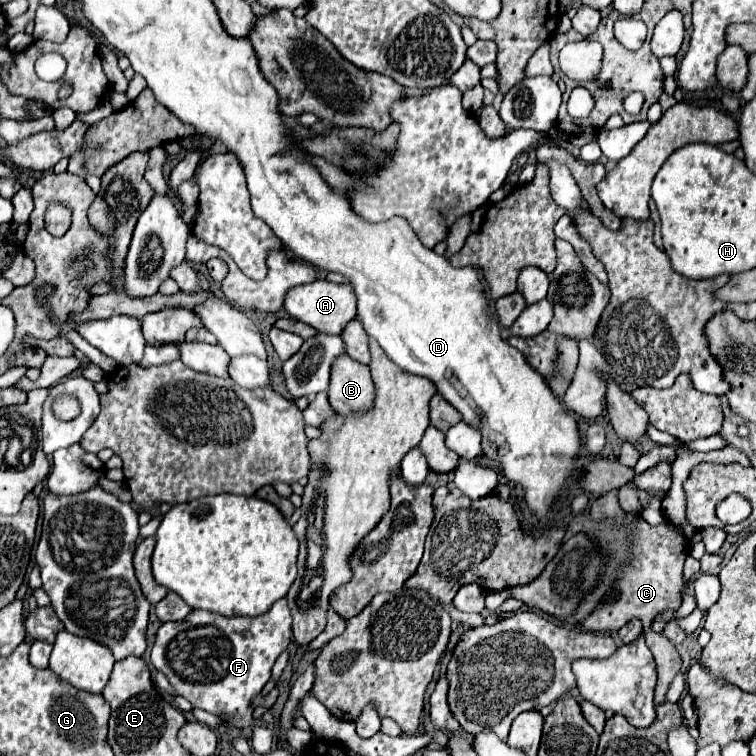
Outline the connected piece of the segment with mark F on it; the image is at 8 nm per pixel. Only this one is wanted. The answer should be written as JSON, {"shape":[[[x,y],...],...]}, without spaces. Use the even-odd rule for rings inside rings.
{"shape":[[[281,598],[271,606],[269,612],[259,616],[221,616],[207,610],[191,610],[189,616],[183,622],[165,622],[157,630],[157,638],[151,650],[151,664],[155,670],[163,672],[171,686],[187,698],[193,708],[201,708],[213,714],[227,714],[233,718],[233,724],[237,728],[255,726],[253,722],[253,708],[251,700],[257,696],[263,686],[271,678],[271,668],[277,660],[277,656],[287,650],[291,642],[291,614],[287,608],[287,600]]]}

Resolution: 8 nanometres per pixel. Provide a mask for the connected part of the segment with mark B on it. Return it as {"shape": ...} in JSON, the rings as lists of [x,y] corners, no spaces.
{"shape":[[[345,352],[331,364],[329,404],[335,412],[365,412],[373,404],[373,380],[369,366],[355,362]]]}

